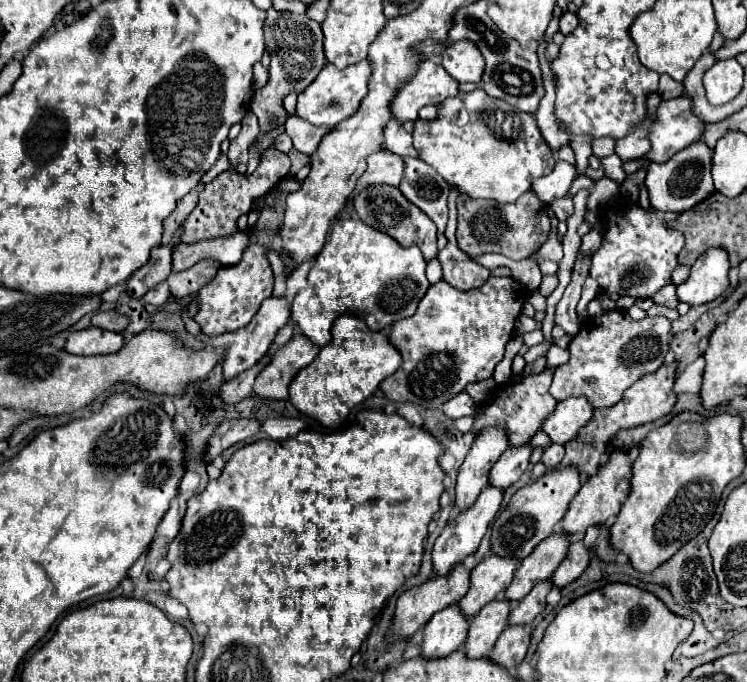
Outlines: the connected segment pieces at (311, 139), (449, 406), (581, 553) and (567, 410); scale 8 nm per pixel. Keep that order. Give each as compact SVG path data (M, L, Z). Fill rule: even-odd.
M290 116L285 123L285 132L289 135L297 151L305 155L313 155L317 151L317 145L325 133L329 133L329 127L315 127L298 116Z
M463 391L459 395L455 395L453 399L449 399L445 405L443 405L443 413L451 419L459 419L459 417L465 417L465 415L473 415L477 411L477 405L475 401Z
M581 539L571 543L567 557L563 559L559 569L551 577L555 587L565 587L567 583L575 581L585 571L585 567L589 565L589 559L591 559L591 549L585 547L585 543Z
M583 395L559 401L555 413L545 421L543 431L553 439L553 443L565 445L591 421L593 413L595 409L589 405L589 399L583 399Z

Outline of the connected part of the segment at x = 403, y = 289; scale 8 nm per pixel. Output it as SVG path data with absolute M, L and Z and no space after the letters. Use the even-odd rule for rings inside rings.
M359 219L337 221L309 271L307 289L301 289L291 303L291 317L299 323L303 335L319 347L331 341L331 327L345 313L357 315L369 329L381 331L417 311L419 301L431 287L425 269L427 261L423 261L419 247L401 247L395 239Z

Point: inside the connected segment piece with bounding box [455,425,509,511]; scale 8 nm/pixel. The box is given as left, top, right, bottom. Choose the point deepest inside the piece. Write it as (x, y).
(473, 477)

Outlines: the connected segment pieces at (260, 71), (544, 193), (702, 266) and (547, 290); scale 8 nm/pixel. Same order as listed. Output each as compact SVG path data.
M255 63L255 67L253 67L253 81L255 81L255 89L263 87L263 85L267 83L267 79L269 79L269 71L267 71L261 63Z
M557 161L555 169L545 175L545 177L539 177L535 179L531 191L537 193L537 197L551 205L553 199L559 199L559 197L565 197L573 185L573 179L577 177L577 167L567 163L567 161Z
M723 247L707 249L691 267L691 275L677 287L679 301L689 305L709 303L729 287L729 259Z
M547 275L547 277L543 277L543 281L539 285L539 293L543 297L549 297L555 291L555 287L557 287L557 275Z

